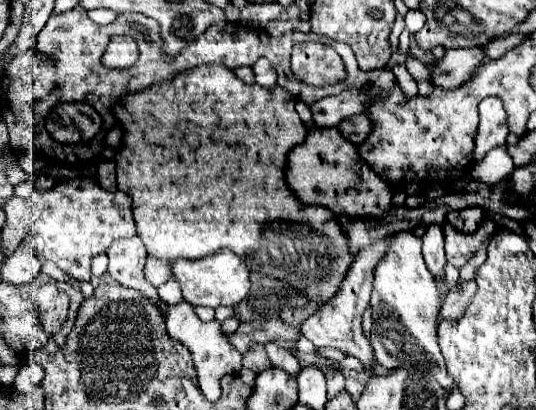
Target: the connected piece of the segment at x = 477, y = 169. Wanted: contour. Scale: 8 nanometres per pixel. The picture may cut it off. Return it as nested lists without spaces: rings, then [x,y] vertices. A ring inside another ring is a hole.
[[[499,146],[491,152],[487,152],[487,156],[479,162],[471,162],[467,176],[471,180],[479,180],[485,184],[495,184],[499,180],[503,180],[505,176],[509,176],[515,170],[515,164],[511,162],[511,156],[507,154],[507,146]]]

